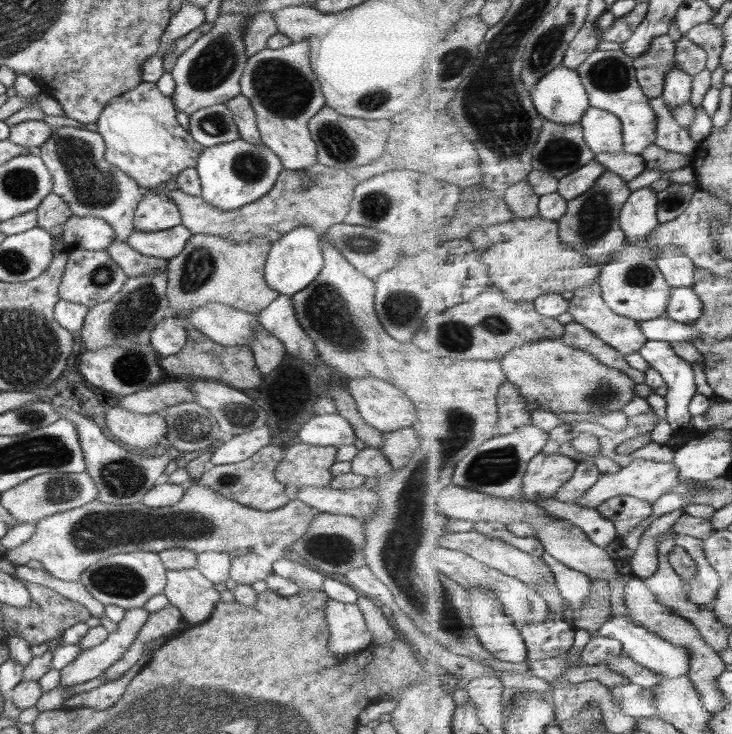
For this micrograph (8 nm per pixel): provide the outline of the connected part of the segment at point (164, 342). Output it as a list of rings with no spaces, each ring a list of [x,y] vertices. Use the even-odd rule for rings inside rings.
[[[167,315],[156,323],[150,333],[150,343],[161,357],[167,357],[180,352],[187,342],[187,332],[184,320]]]

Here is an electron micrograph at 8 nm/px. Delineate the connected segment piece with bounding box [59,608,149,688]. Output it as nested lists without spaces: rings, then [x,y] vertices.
[[[144,608],[126,611],[118,629],[109,633],[104,642],[80,652],[73,662],[59,670],[60,684],[67,688],[102,676],[134,643],[148,618],[149,613]]]

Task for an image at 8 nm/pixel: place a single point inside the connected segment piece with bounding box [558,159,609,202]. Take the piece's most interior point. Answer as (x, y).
(573, 186)

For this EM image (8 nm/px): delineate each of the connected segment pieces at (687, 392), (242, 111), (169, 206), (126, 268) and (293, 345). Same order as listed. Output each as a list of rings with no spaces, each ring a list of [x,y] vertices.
[[[649,340],[646,346],[644,346],[644,349],[640,350],[640,354],[642,354],[656,370],[659,370],[664,375],[670,387],[670,392],[666,397],[668,397],[667,417],[671,428],[676,432],[682,428],[691,426],[693,417],[692,412],[690,412],[690,406],[692,406],[694,396],[698,394],[696,370],[694,370],[692,363],[682,358],[682,356],[678,356],[678,352],[672,348],[670,341]]]
[[[242,94],[225,102],[232,113],[240,138],[251,144],[262,144],[257,127],[257,118],[250,101]]]
[[[154,189],[143,191],[134,216],[134,229],[146,232],[166,230],[181,222],[181,213],[173,200]]]
[[[114,239],[105,251],[119,265],[126,277],[153,274],[153,272],[157,272],[158,268],[166,268],[169,261],[166,258],[144,256],[118,239]]]
[[[279,294],[264,310],[257,313],[260,324],[286,347],[286,355],[311,365],[318,363],[314,340],[302,329],[292,295]]]

